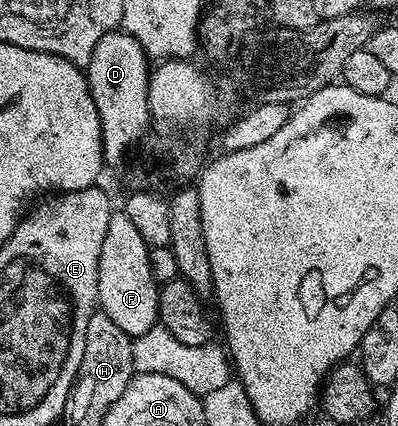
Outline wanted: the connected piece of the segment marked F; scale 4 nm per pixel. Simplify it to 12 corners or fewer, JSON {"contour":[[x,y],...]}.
{"contour":[[113,212],[98,306],[132,339],[160,317],[149,244]]}

